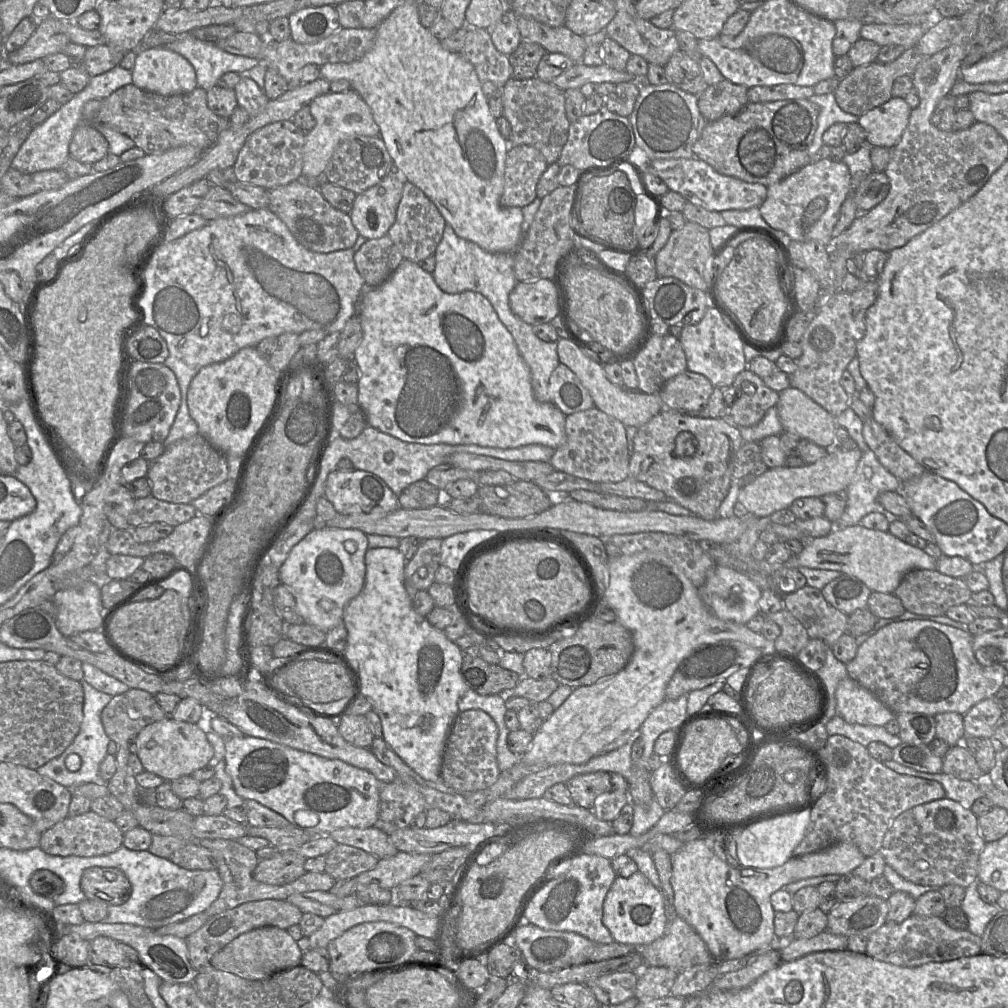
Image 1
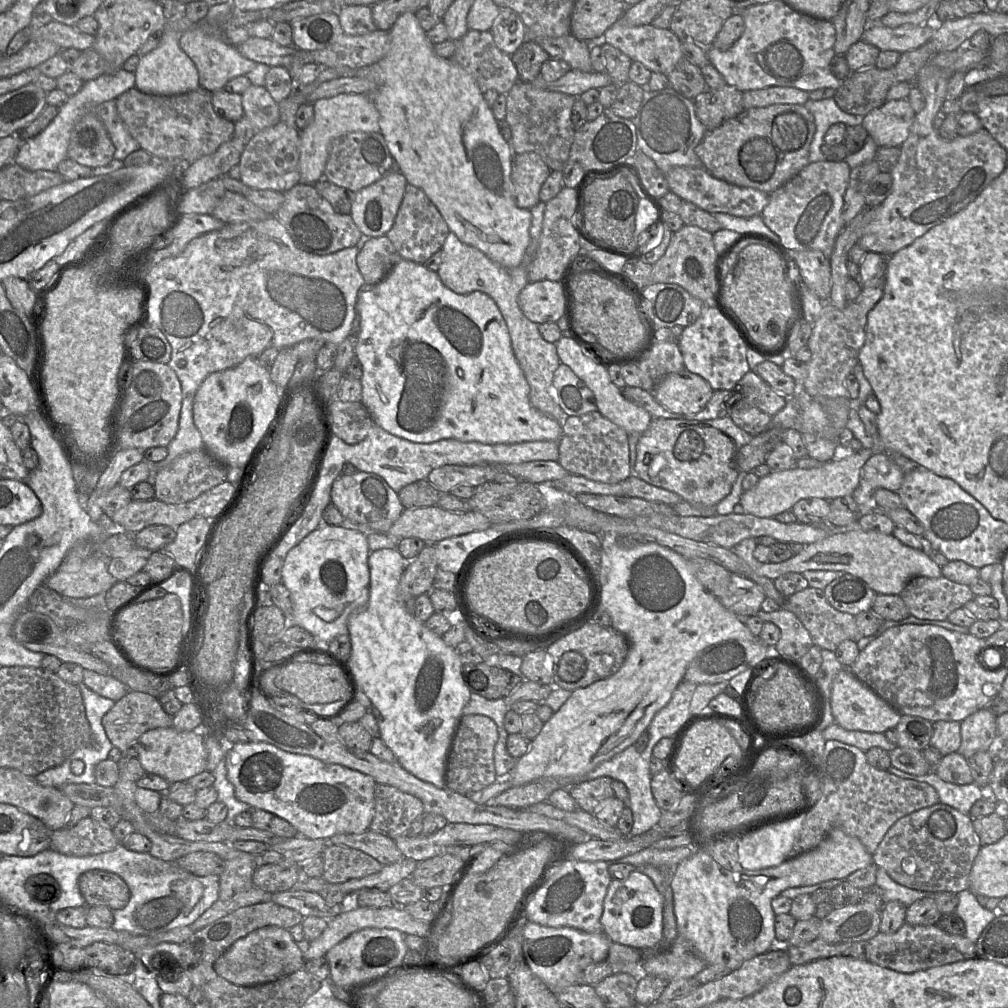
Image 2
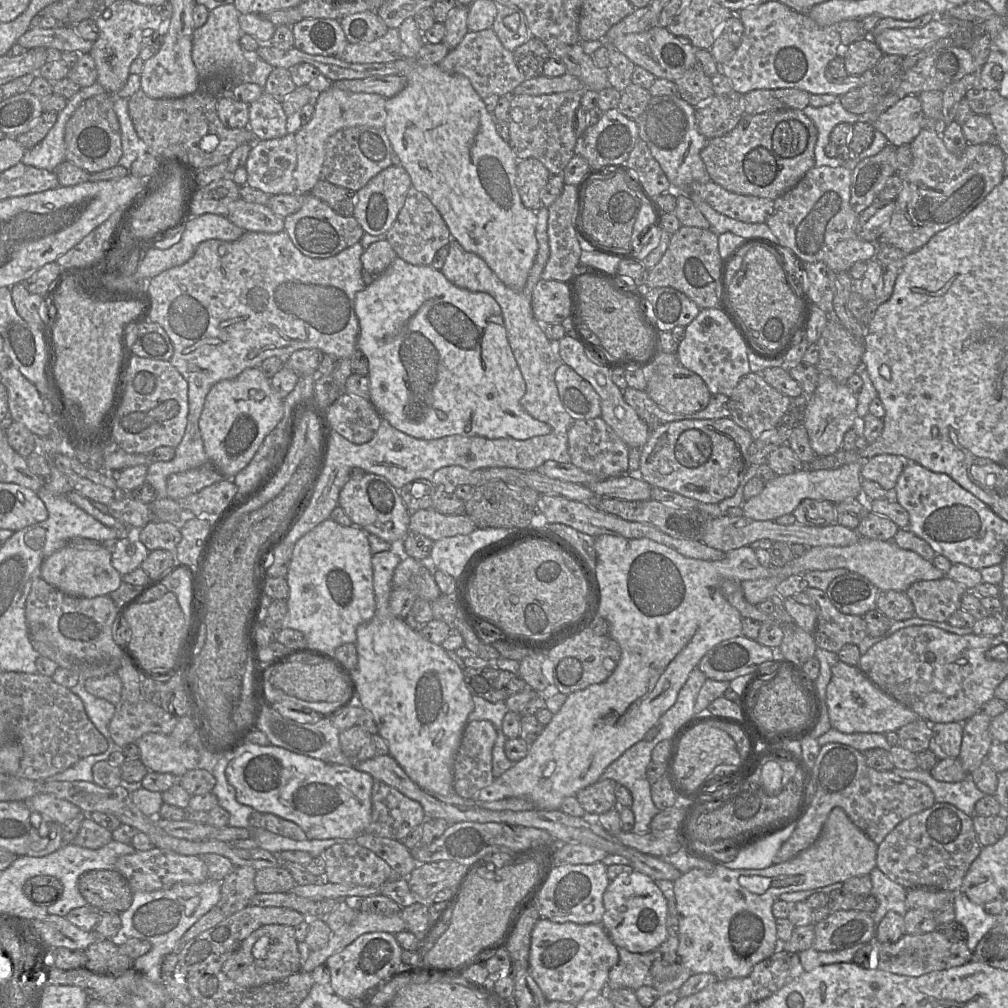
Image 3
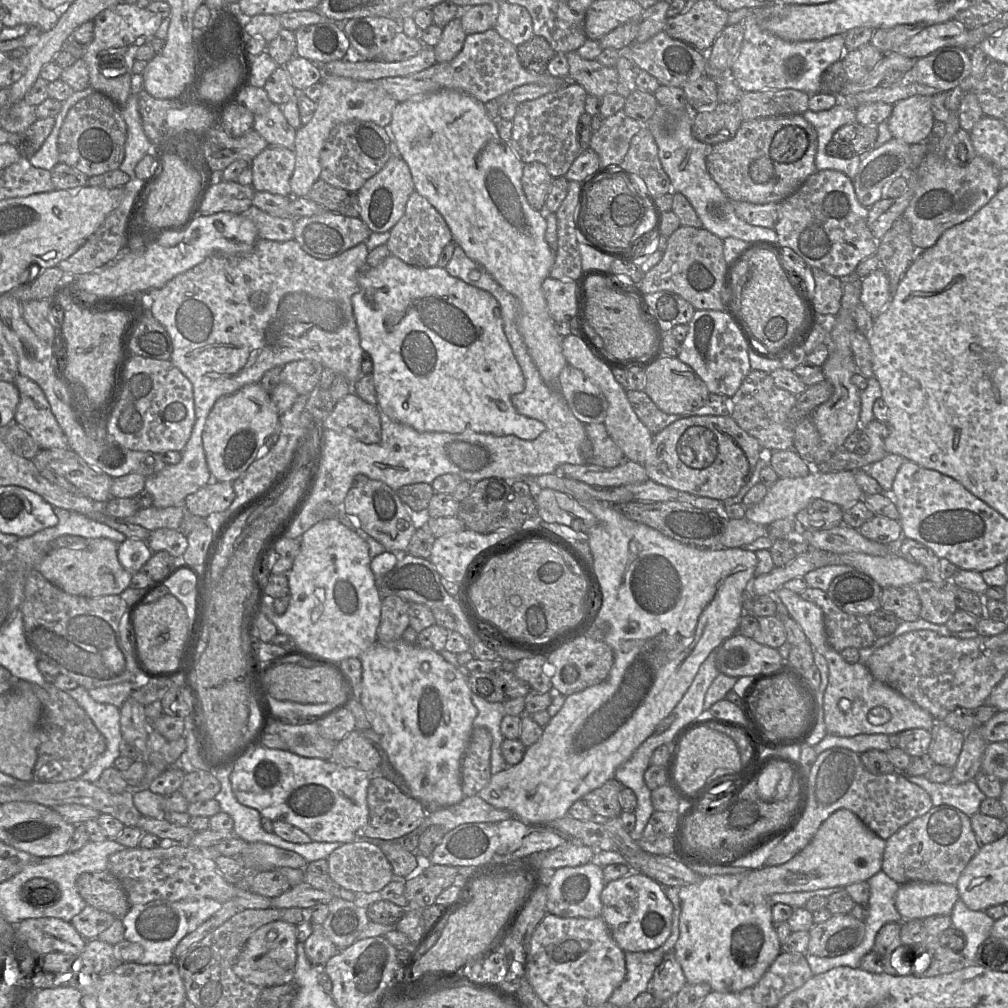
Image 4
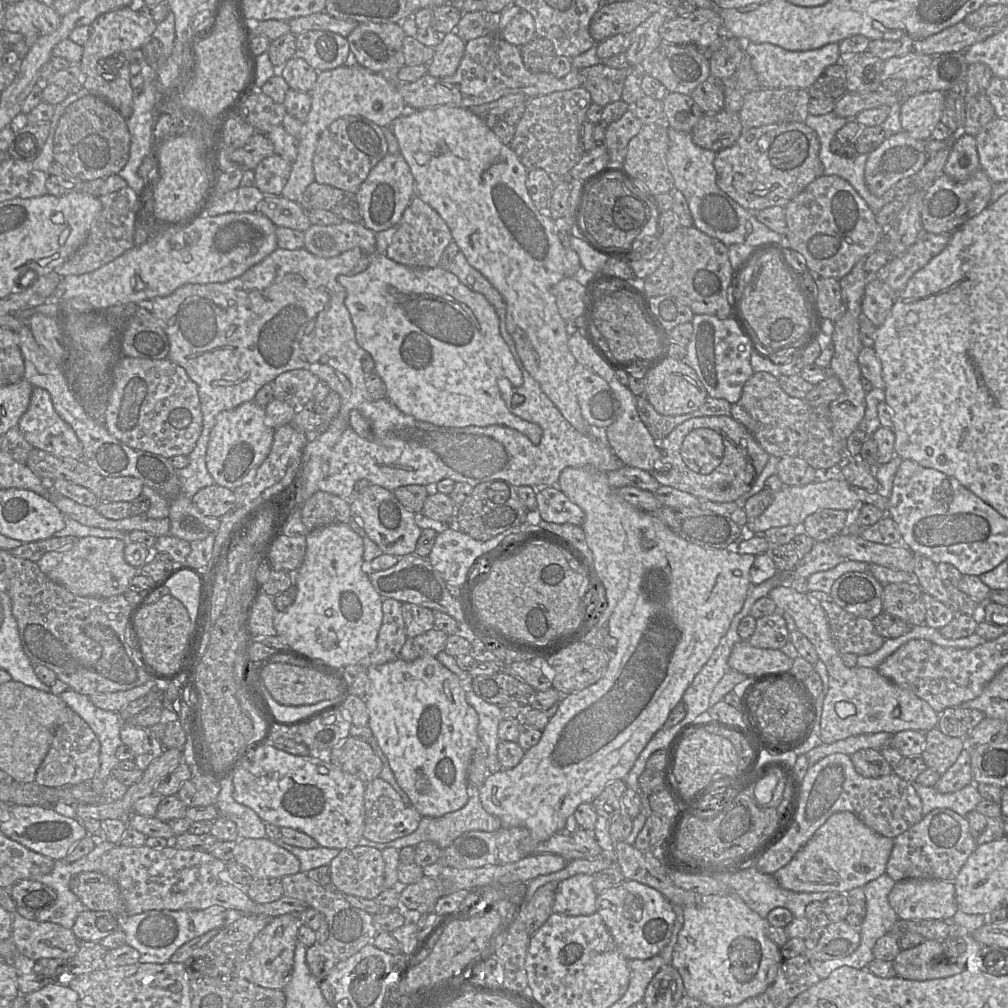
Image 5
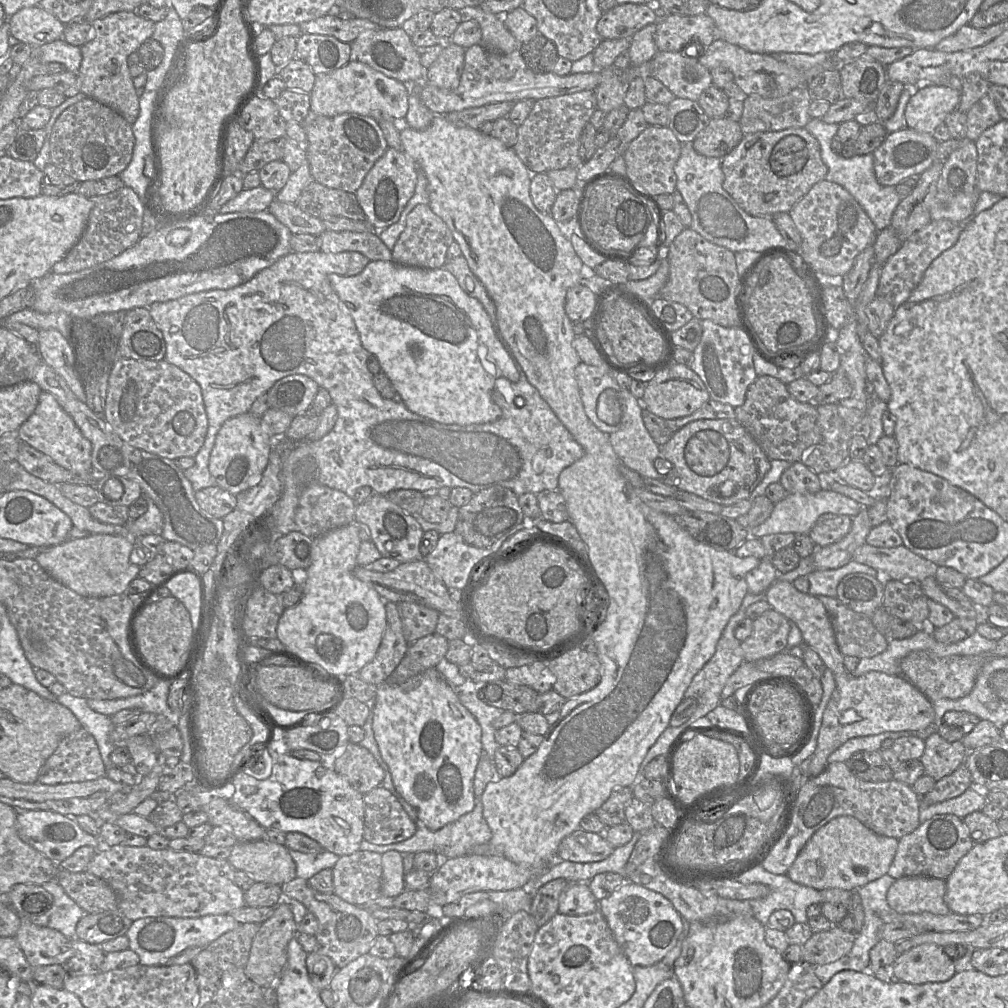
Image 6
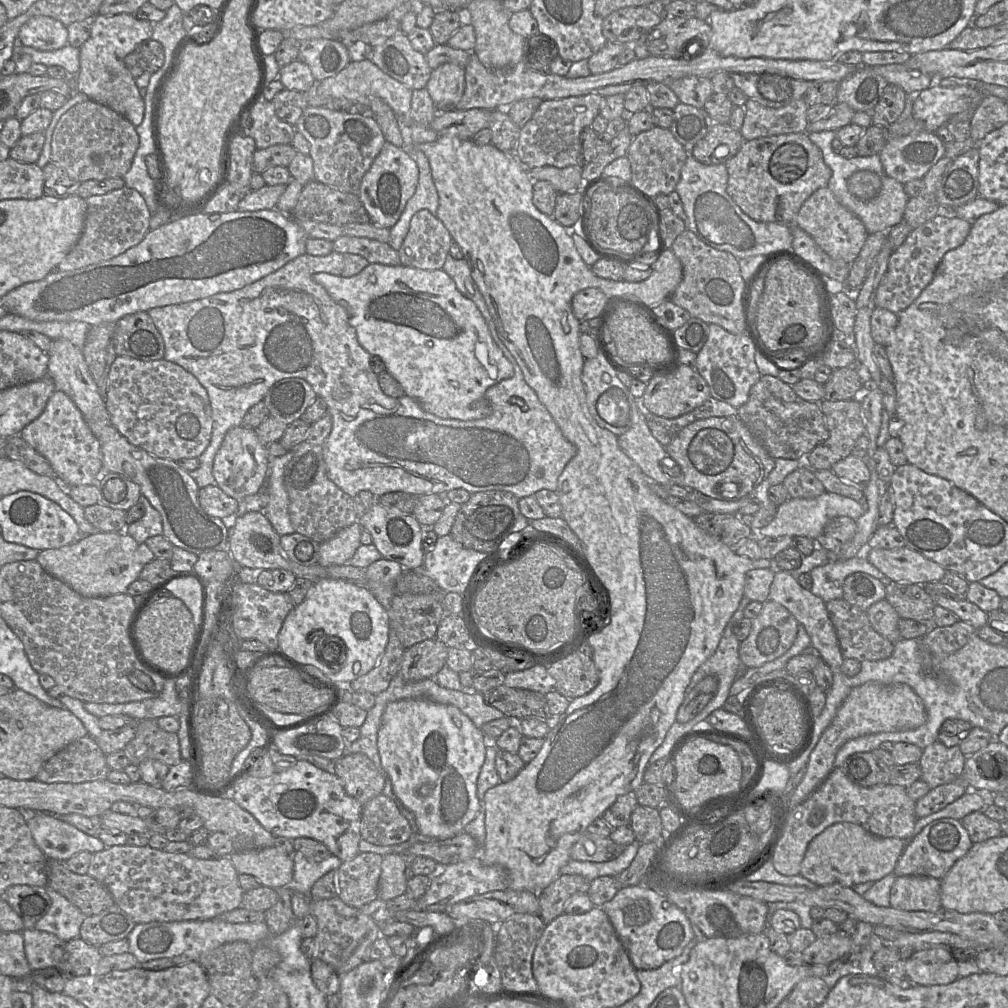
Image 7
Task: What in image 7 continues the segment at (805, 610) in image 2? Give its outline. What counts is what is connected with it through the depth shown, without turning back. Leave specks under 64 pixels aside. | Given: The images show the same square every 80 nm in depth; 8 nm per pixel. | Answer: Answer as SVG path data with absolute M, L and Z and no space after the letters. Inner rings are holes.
M843 599L830 600L825 605L844 659L877 661L892 655L894 643L874 630L867 612Z

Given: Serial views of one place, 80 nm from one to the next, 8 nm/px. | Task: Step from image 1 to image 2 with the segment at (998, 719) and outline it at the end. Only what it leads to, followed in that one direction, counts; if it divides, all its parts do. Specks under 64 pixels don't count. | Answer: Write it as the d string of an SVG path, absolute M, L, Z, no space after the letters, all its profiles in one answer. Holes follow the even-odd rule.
M984 707L961 722L961 745L957 752L967 760L980 751L993 752L998 744L997 716Z

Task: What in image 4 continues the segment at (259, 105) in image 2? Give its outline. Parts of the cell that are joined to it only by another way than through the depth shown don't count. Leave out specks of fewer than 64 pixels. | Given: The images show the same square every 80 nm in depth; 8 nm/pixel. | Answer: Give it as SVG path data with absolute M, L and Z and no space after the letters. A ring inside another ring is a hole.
M273 103L264 114L254 115L252 129L269 145L282 146L294 151L297 130L288 123L280 106Z

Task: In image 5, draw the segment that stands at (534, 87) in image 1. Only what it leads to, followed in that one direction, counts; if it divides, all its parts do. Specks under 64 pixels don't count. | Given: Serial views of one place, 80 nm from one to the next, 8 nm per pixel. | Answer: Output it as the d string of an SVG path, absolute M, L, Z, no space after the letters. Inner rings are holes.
M583 87L531 99L515 126L509 147L527 170L543 169L553 178L568 176L584 154L579 146L579 133L581 125L587 121L587 110L592 103L590 93Z

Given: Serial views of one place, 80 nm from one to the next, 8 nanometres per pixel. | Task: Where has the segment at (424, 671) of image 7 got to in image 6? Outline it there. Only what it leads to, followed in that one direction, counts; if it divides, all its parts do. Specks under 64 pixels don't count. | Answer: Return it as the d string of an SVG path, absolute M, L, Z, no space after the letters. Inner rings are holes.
M435 632L410 643L406 656L423 670L435 668L445 657L448 645L449 640Z

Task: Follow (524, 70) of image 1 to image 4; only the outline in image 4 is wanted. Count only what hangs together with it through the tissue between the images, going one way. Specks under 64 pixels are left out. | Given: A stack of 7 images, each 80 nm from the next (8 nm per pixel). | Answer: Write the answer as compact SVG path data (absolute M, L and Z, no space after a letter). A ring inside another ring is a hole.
M533 36L517 47L517 55L526 70L541 74L546 72L547 65L556 52L545 38Z

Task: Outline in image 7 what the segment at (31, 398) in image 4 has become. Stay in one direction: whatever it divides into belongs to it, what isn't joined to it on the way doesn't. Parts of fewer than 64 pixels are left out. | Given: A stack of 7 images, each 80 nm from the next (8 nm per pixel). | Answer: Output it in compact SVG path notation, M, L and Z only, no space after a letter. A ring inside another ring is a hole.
M56 390L43 413L25 426L19 435L49 461L56 478L64 487L96 484L96 479L103 473L100 442L65 392Z

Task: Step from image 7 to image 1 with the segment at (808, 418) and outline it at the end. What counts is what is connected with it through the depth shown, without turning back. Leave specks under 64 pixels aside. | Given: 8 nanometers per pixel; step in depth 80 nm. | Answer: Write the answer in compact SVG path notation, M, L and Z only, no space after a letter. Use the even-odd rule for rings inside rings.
M750 370L740 372L732 385L736 397L731 402L730 415L739 426L749 427L759 423L768 409L776 406L779 393L767 387L762 379ZM750 382L755 387L753 395L745 394L743 383Z

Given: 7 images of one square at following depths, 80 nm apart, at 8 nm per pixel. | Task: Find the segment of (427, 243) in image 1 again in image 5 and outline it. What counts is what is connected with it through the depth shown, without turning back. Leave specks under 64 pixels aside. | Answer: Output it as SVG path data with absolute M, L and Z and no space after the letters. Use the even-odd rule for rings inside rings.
M415 195L403 212L385 254L395 262L411 268L434 268L439 266L443 252L452 240L451 231L441 216Z

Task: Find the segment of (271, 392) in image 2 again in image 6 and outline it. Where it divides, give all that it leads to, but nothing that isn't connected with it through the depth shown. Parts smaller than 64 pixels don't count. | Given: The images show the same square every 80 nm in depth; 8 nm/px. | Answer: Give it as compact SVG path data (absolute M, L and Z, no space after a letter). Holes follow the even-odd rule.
M249 412L234 416L225 421L217 433L209 458L209 471L217 485L237 495L260 481L272 448L273 439L263 430L261 418Z

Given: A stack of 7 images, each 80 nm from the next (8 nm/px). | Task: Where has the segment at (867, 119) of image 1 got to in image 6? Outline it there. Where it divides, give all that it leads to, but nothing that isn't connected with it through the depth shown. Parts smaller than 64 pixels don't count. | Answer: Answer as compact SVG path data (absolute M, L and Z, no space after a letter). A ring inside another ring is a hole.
M918 85L914 88L905 108L906 127L921 133L932 134L942 123L946 116L958 108L961 99L961 91L944 85Z

